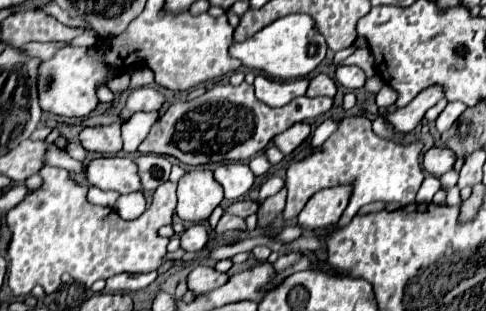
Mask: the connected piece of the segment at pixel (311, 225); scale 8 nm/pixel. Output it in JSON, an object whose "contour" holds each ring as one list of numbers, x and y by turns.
{"contour":[[337,185,315,193,307,201,305,209,299,213,299,225,305,231,313,231,313,229,327,229,329,225,337,223,349,203,351,191,353,191,351,185]]}

